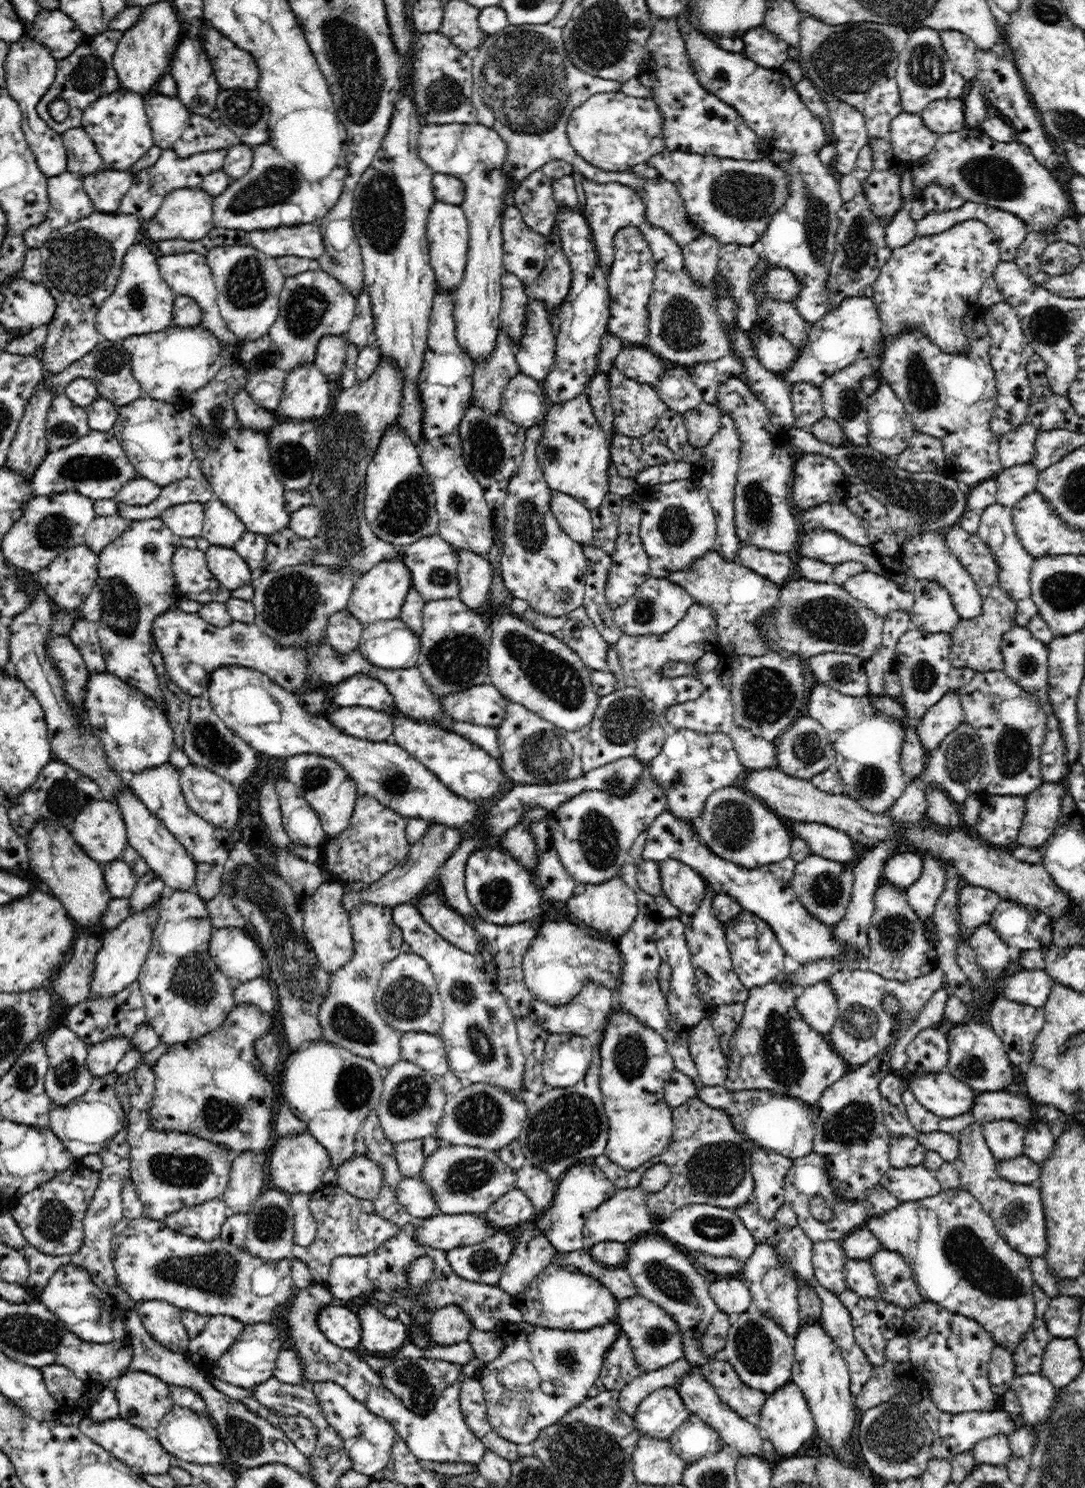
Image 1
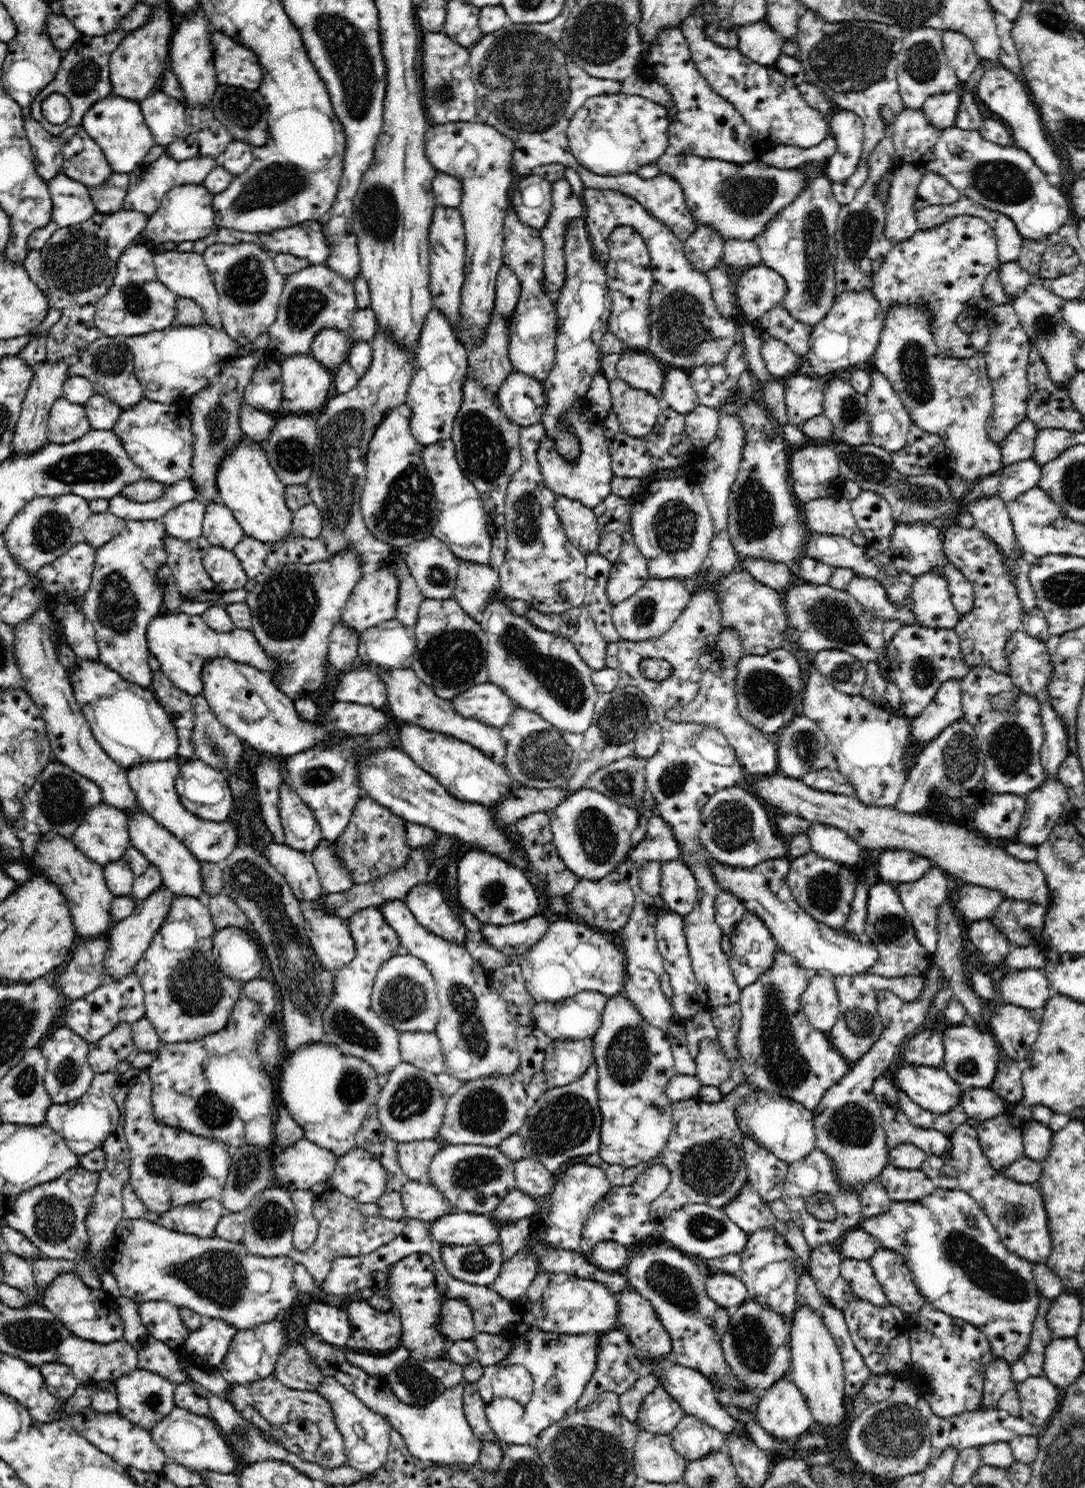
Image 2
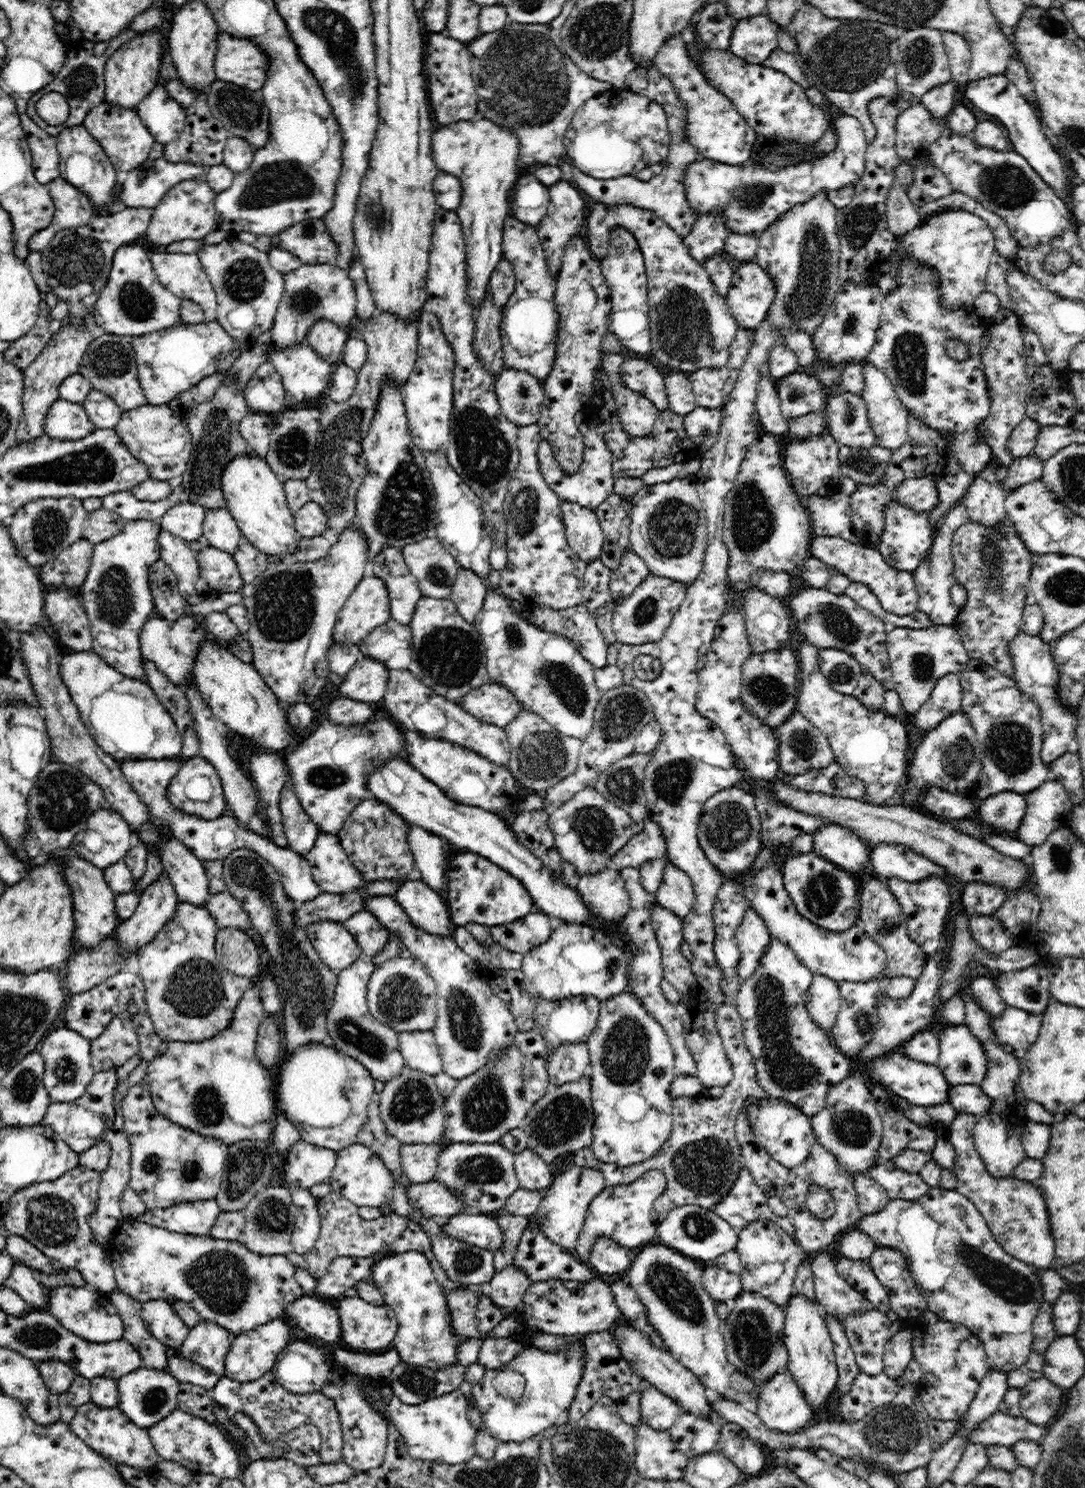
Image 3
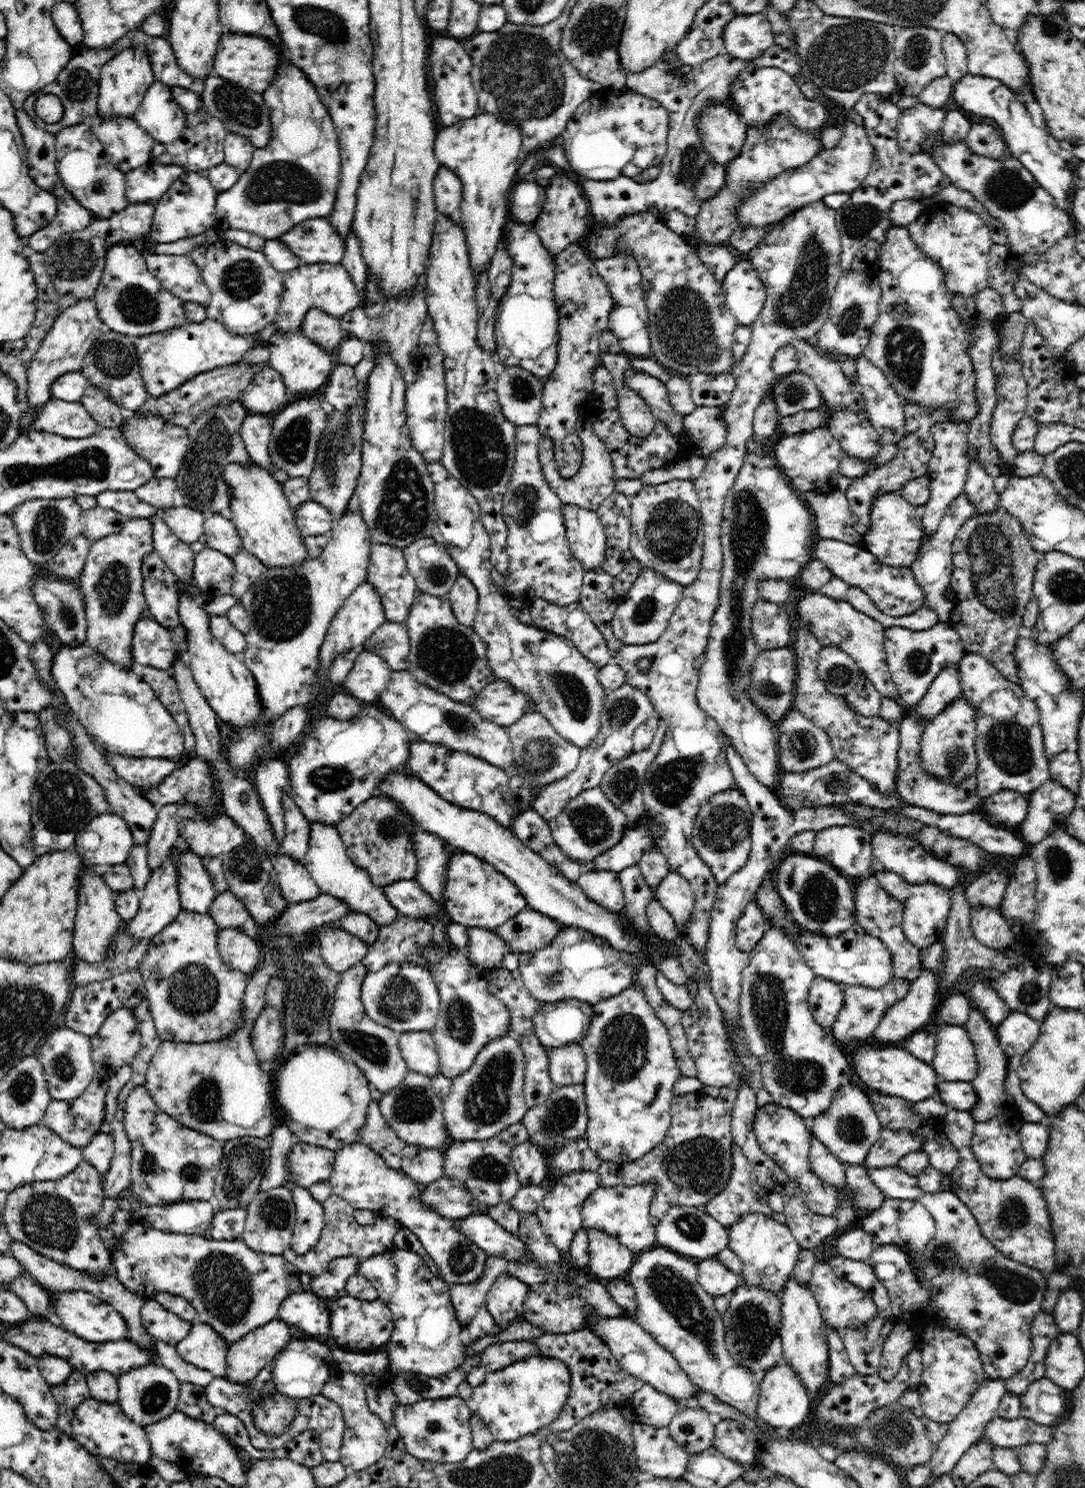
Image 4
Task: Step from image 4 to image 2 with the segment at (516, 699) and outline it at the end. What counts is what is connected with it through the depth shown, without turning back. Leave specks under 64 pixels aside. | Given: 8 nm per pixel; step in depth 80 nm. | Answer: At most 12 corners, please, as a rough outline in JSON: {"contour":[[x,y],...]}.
{"contour":[[490,682],[450,701],[457,714],[498,729],[518,706]]}

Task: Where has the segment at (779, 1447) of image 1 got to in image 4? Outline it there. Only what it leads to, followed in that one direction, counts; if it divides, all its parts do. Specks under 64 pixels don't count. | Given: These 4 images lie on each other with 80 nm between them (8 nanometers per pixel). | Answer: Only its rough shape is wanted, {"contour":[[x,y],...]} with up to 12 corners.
{"contour":[[790,1365],[765,1372],[757,1415],[792,1430],[811,1411],[810,1392]]}

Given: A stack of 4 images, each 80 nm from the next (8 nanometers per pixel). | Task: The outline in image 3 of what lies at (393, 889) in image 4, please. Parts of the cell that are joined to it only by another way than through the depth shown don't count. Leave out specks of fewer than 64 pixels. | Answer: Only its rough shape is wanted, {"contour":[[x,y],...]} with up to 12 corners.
{"contour":[[418,877],[393,899],[419,928],[458,936],[447,902]]}

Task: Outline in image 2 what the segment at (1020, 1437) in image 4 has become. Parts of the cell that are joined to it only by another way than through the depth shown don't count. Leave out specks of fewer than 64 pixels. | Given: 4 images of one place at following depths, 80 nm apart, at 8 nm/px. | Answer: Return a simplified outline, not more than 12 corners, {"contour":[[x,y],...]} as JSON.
{"contour":[[924,1399],[935,1453],[962,1450],[1016,1436],[1038,1437],[1042,1428],[1002,1409],[936,1416]]}

